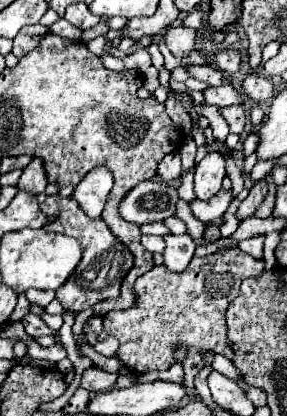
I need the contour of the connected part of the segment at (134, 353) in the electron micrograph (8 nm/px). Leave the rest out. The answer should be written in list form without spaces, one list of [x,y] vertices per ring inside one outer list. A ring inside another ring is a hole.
[[[239,248],[221,250],[205,258],[193,258],[187,270],[179,274],[169,272],[163,264],[153,266],[147,274],[135,280],[135,304],[127,310],[105,314],[103,330],[119,340],[117,358],[135,374],[169,370],[175,364],[173,346],[187,344],[188,352],[181,361],[184,385],[194,389],[194,378],[204,364],[202,353],[213,351],[233,360],[233,346],[227,340],[225,310],[229,308],[229,302],[237,298],[241,282],[259,276],[261,272],[263,260],[257,260]]]

